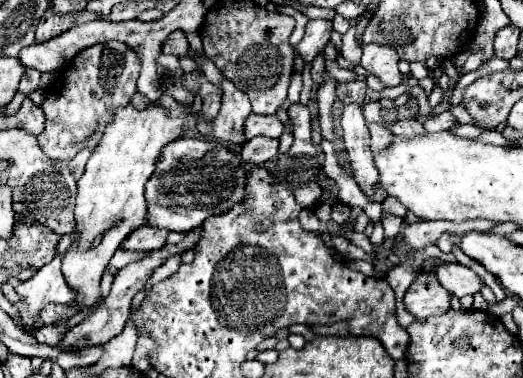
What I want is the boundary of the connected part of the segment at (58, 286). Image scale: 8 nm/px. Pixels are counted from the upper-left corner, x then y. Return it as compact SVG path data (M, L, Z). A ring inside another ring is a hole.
M56 255L34 277L30 277L28 281L24 281L16 287L16 291L20 295L24 295L24 299L26 299L26 305L18 305L22 323L26 329L34 329L32 321L38 317L44 303L48 303L48 301L72 303L76 299L76 291L72 291L72 287L68 287L68 283L64 283L60 263L62 263L62 255Z

